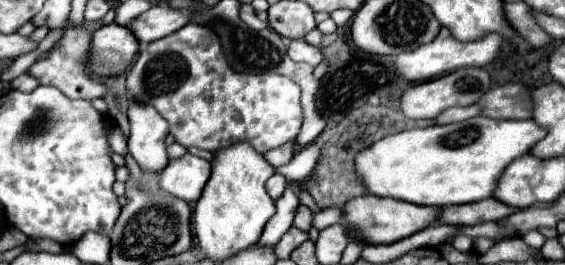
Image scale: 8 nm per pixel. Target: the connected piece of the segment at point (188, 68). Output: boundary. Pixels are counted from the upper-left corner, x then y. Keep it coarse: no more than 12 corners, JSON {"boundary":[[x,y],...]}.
{"boundary":[[215,31],[151,41],[127,97],[183,147],[295,141],[301,89],[237,73]]}

